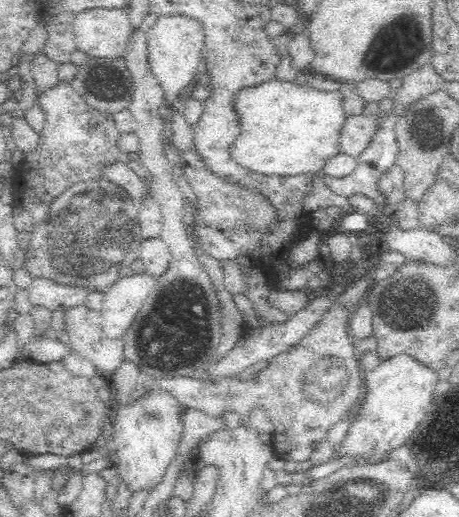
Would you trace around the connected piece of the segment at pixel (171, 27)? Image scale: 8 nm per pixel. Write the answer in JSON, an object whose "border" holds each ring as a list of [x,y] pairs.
{"border":[[[161,17],[147,31],[147,57],[149,71],[164,90],[164,105],[173,108],[179,98],[179,93],[191,83],[201,63],[201,49],[204,45],[204,35],[201,25],[187,17]]]}

